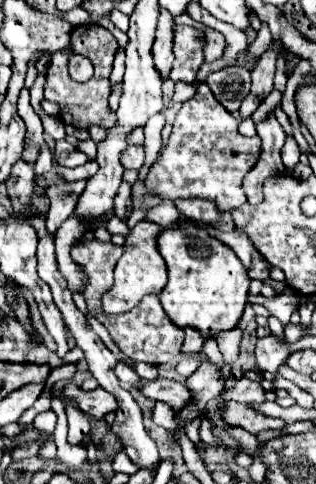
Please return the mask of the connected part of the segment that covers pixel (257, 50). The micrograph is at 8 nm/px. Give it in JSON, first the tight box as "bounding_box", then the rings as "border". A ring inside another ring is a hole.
{"bounding_box":[247,22,272,59],"border":[[[262,22],[261,28],[257,32],[257,38],[248,46],[247,55],[252,59],[258,58],[269,48],[272,40],[269,27]]]}

